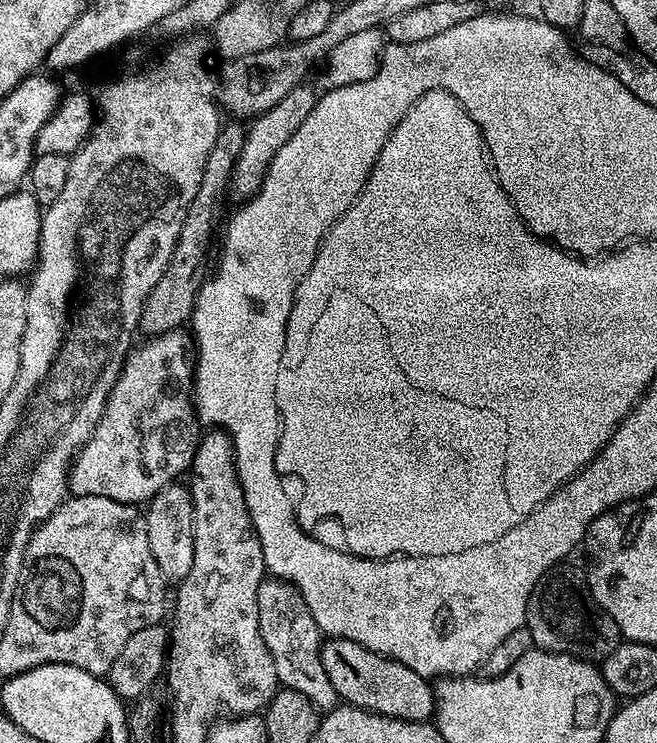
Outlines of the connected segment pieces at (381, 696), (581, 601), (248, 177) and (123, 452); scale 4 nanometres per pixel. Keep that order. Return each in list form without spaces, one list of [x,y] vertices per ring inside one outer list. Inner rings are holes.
[[[337,636],[321,643],[320,657],[322,670],[326,670],[330,686],[334,686],[337,697],[343,703],[399,720],[428,722],[433,719],[436,710],[433,685],[425,677],[410,670],[410,666],[402,666],[402,662],[391,660],[374,650],[366,650],[366,646],[358,646],[358,642],[350,642]]]
[[[563,568],[538,578],[528,599],[524,622],[532,635],[533,645],[546,652],[561,652],[580,660],[602,662],[622,643],[618,626],[614,618],[594,602],[585,577]]]
[[[371,28],[351,35],[343,42],[338,42],[338,45],[334,46],[334,50],[328,52],[328,58],[323,65],[325,68],[320,76],[318,74],[315,79],[299,84],[290,90],[286,97],[278,102],[278,105],[272,106],[270,110],[264,111],[262,115],[255,117],[249,123],[244,135],[242,150],[235,160],[235,168],[232,171],[230,186],[235,193],[237,191],[242,198],[250,198],[255,195],[261,182],[264,181],[266,170],[269,169],[274,155],[278,154],[278,150],[290,140],[291,135],[298,130],[303,119],[310,114],[325,92],[374,78],[374,74],[380,69],[382,55],[380,36],[382,40],[381,29]]]
[[[177,330],[143,342],[141,348],[133,347],[124,357],[120,376],[110,390],[100,420],[68,469],[68,492],[72,496],[101,496],[114,502],[144,506],[154,494],[161,492],[167,484],[179,481],[180,475],[191,469],[202,435],[202,425],[194,407],[196,358],[193,337],[187,331]]]

